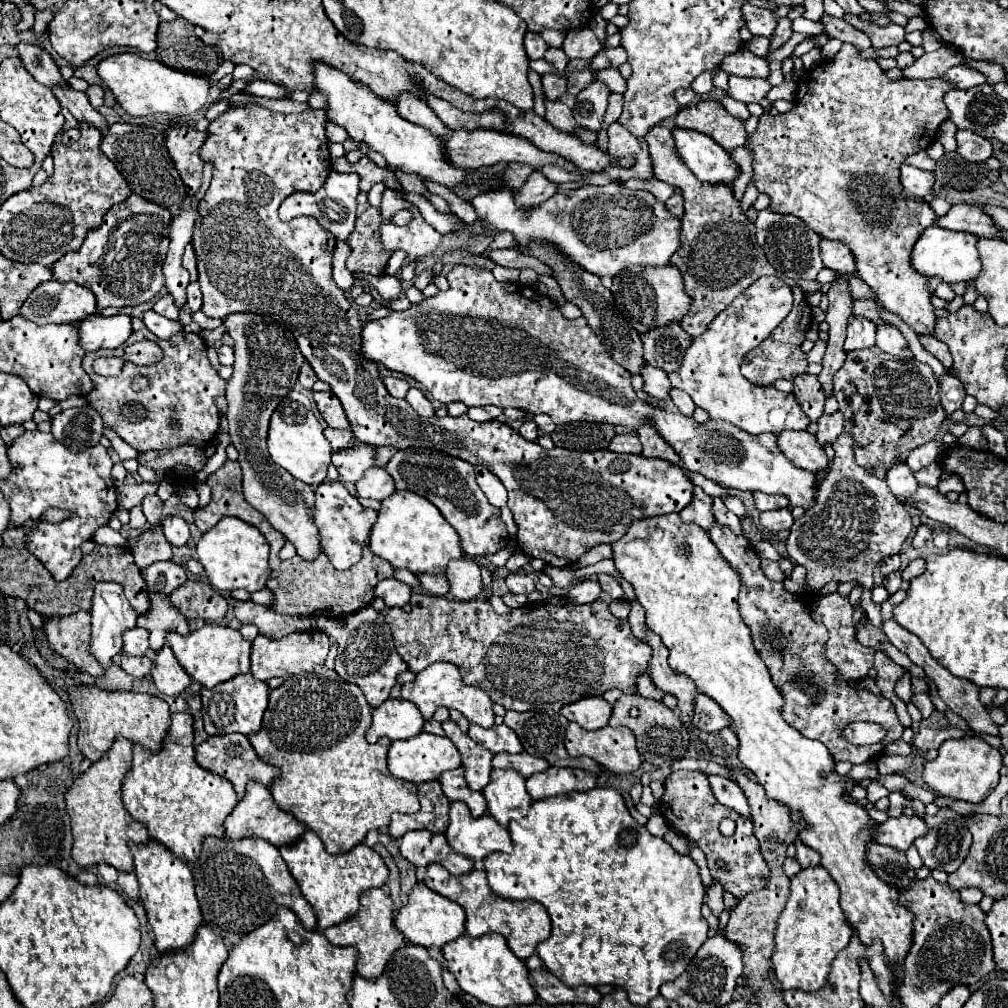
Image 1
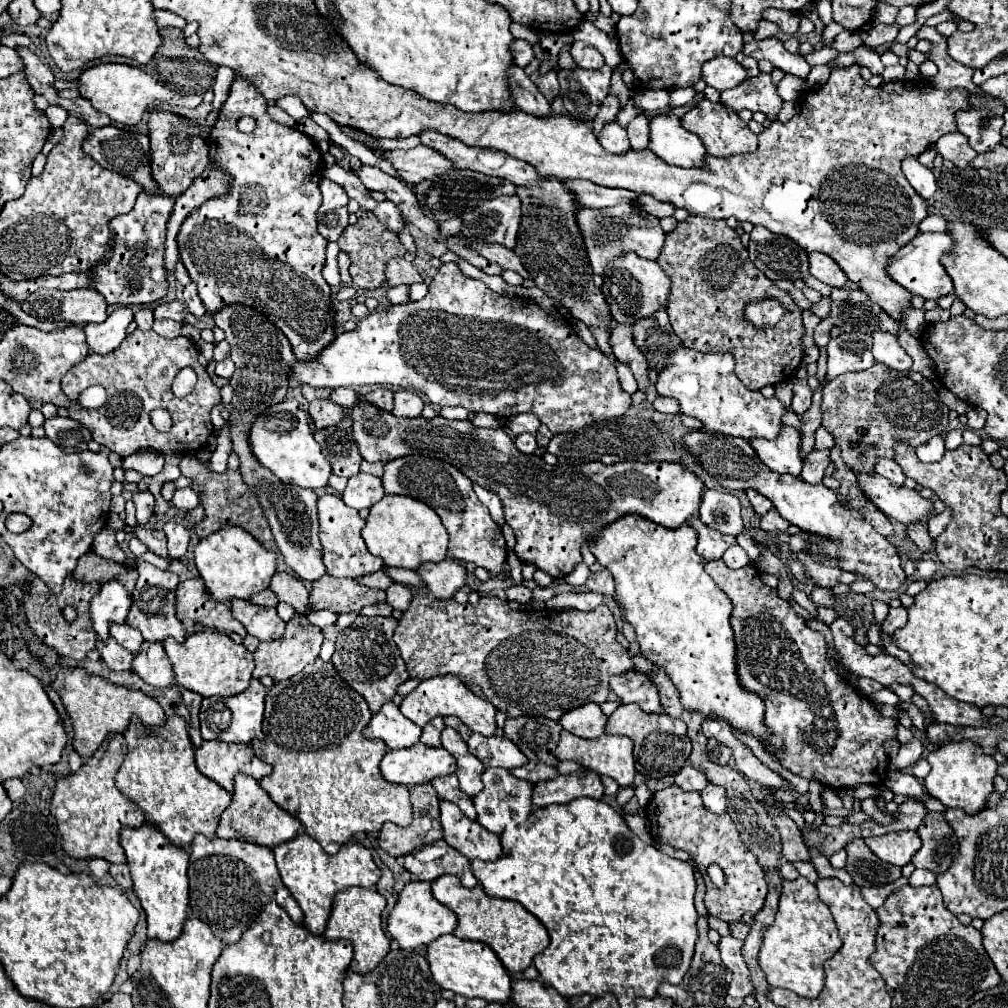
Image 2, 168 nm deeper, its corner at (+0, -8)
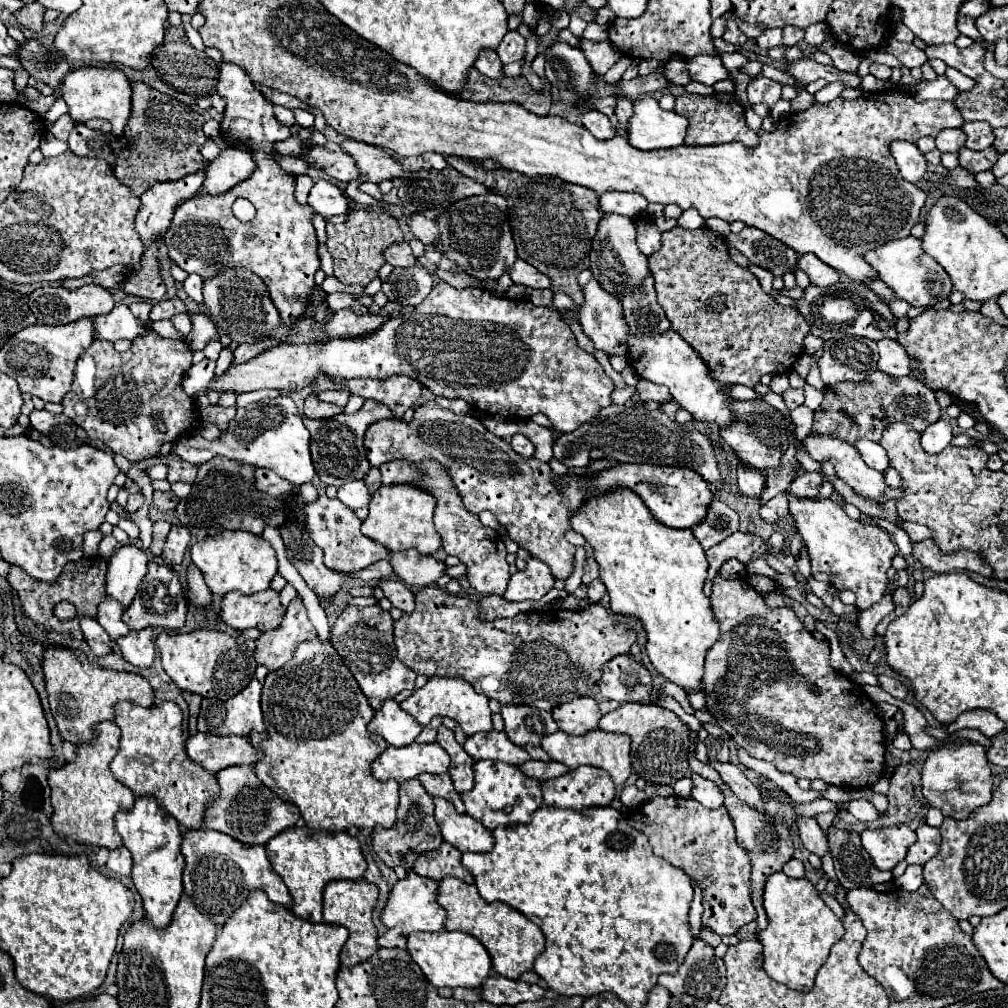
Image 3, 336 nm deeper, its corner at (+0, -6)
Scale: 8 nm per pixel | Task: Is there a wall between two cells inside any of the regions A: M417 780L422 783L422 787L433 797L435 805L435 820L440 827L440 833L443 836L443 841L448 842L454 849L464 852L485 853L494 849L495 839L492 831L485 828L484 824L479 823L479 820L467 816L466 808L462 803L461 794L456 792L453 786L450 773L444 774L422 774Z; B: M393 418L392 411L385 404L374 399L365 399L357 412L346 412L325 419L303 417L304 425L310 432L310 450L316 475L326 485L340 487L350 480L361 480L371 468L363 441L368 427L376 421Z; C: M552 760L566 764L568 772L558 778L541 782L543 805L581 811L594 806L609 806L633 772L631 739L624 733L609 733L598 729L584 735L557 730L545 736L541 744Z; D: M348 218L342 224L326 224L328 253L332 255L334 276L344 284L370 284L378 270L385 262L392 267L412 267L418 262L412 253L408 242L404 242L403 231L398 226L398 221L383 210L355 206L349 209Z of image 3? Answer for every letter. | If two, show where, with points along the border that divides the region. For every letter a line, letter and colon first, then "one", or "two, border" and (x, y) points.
A: two, border (433, 797), (440, 796), (447, 799), (460, 813), (464, 813)
B: one
C: two, border (571, 769), (583, 764), (594, 765), (603, 769), (619, 788)
D: two, border (402, 241), (391, 245), (384, 252), (383, 256), (386, 261)

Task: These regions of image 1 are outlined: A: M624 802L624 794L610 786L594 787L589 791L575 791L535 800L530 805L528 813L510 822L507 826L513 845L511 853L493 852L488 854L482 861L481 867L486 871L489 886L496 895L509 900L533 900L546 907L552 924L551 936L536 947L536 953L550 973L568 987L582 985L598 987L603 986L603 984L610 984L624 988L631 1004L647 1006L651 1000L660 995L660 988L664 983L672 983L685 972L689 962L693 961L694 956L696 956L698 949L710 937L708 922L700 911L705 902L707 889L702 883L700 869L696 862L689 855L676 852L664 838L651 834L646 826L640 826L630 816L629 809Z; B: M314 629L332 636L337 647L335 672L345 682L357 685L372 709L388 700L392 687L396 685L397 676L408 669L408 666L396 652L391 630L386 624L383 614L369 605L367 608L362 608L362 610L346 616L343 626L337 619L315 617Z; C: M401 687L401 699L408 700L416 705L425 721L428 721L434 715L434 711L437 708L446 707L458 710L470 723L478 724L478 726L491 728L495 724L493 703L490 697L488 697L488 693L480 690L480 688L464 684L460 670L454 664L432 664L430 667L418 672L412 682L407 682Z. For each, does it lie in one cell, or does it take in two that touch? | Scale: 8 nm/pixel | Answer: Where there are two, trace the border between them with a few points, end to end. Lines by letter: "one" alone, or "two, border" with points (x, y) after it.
A: one
B: one
C: one

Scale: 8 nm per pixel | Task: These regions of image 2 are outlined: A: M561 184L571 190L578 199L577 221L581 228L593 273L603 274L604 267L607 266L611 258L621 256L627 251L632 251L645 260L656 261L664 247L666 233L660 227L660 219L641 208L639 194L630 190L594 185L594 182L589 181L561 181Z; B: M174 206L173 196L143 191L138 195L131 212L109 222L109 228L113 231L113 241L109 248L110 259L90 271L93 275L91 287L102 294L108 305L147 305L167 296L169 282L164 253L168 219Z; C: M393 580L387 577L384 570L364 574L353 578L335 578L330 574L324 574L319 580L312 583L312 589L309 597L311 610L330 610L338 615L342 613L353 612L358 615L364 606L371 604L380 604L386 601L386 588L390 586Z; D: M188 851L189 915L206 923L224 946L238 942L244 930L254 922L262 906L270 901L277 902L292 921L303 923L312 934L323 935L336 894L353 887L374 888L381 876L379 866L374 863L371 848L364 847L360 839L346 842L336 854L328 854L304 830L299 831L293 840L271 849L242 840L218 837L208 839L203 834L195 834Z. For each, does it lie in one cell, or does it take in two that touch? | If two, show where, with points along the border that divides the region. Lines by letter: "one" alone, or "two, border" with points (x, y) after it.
A: two, border (638, 205), (617, 204), (598, 209), (584, 206), (579, 207)
B: one
C: two, border (356, 579), (364, 586), (380, 588), (384, 591)
D: two, border (271, 849), (281, 882), (299, 905), (303, 914), (303, 922)

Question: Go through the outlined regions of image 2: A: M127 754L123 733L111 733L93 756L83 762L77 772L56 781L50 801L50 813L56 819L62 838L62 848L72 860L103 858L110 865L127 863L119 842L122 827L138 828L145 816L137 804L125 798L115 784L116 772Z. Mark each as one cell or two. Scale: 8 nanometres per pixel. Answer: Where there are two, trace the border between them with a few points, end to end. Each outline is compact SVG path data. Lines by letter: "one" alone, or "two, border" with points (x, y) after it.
A: one

